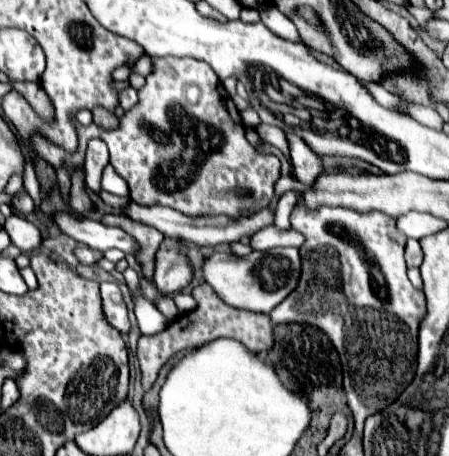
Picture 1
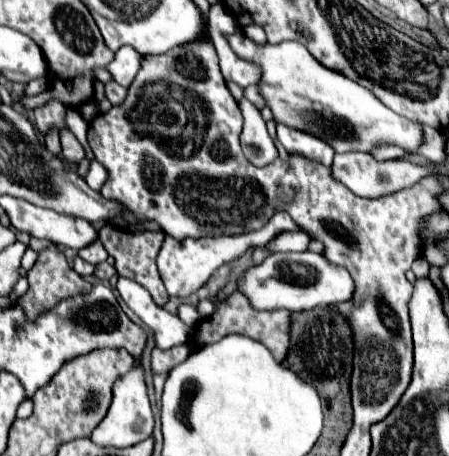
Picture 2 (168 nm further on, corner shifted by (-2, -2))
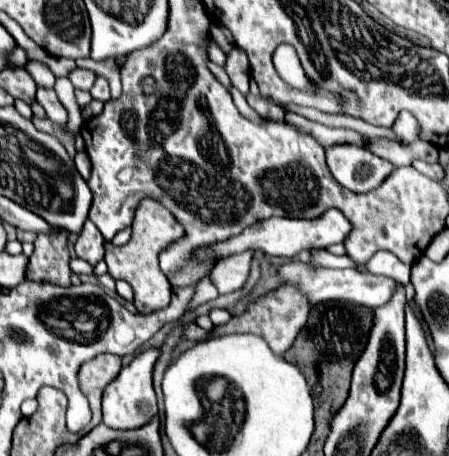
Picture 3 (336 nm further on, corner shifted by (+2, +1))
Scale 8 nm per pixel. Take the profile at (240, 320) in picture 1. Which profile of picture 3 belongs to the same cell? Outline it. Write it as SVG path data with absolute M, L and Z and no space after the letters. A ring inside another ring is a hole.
M283 284L281 288L277 288L277 290L273 290L273 292L265 294L265 296L261 296L255 304L251 304L251 306L247 308L245 314L233 316L227 324L215 328L215 332L217 332L219 336L221 336L221 334L235 334L235 332L257 334L257 336L261 336L261 338L269 344L269 348L271 348L275 354L283 356L285 350L291 348L291 344L295 342L299 330L305 326L307 316L309 316L309 312L311 312L311 306L313 306L313 304L309 302L309 298L307 298L297 286Z

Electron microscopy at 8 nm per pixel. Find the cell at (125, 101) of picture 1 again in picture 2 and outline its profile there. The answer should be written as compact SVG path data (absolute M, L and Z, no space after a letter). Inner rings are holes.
M111 81L111 83L105 85L105 95L107 95L107 99L109 99L113 105L121 105L121 103L125 101L125 97L127 97L127 89L121 87L119 83Z

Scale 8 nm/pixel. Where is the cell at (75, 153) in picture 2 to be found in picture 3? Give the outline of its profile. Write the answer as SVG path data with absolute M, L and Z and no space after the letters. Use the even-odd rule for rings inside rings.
M57 78L55 82L55 92L57 92L57 98L59 102L63 104L63 108L67 110L69 114L69 122L67 122L67 128L71 134L77 134L83 120L81 120L81 108L79 104L75 102L75 96L73 96L73 86L69 82L69 78Z

